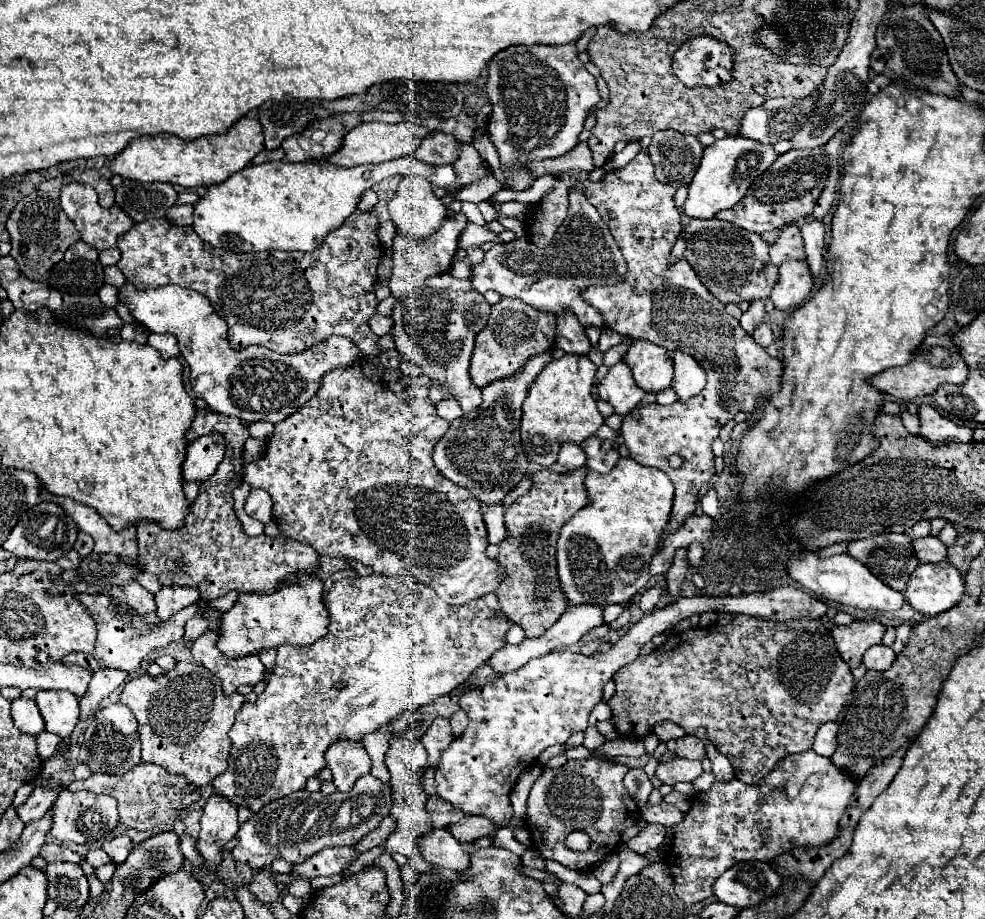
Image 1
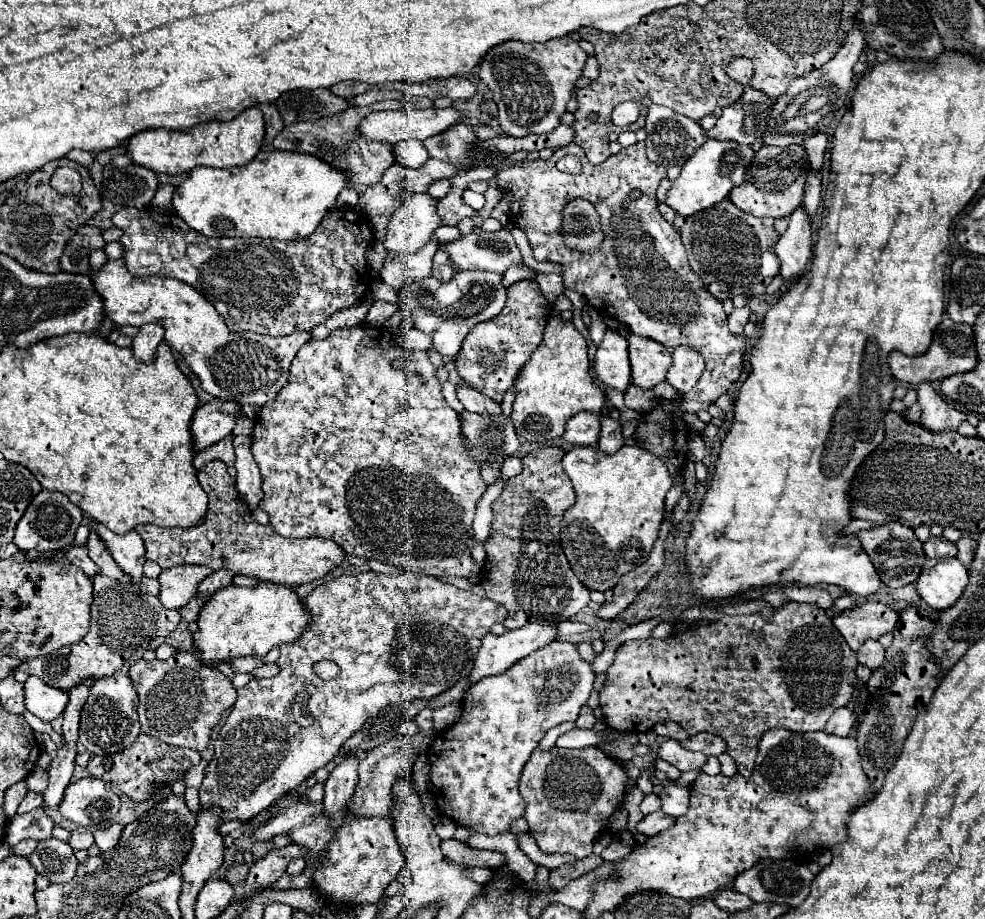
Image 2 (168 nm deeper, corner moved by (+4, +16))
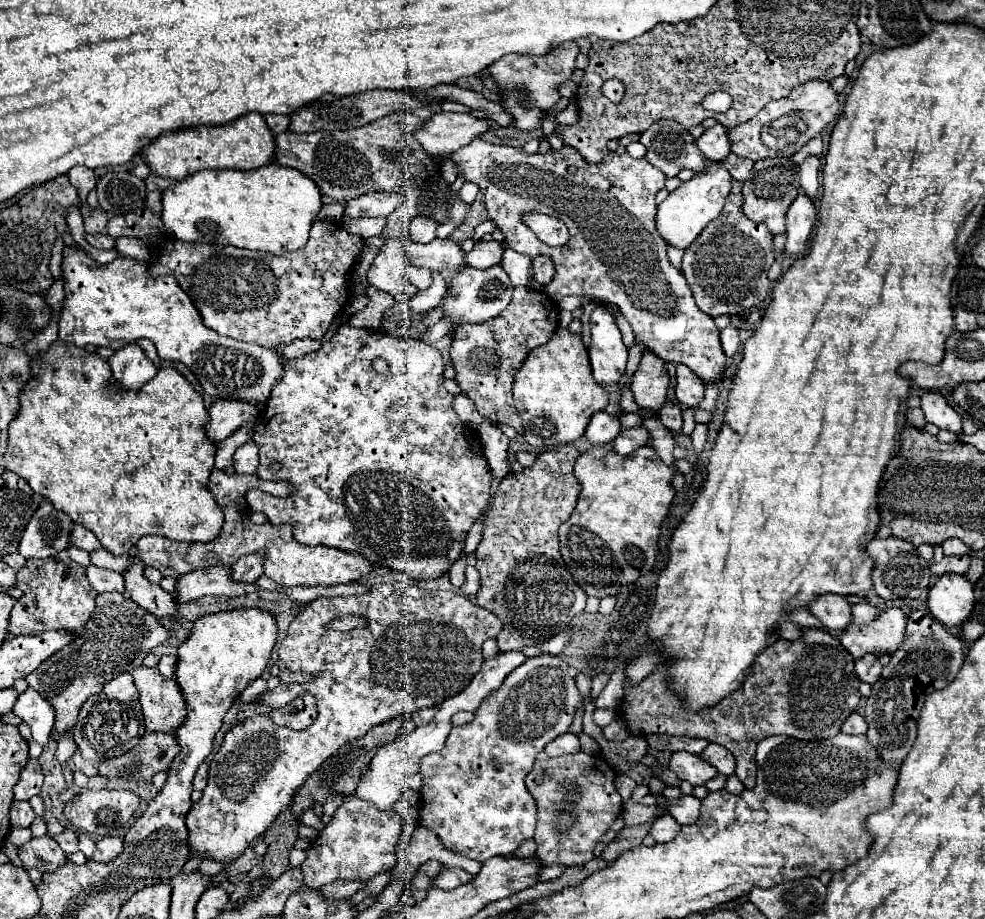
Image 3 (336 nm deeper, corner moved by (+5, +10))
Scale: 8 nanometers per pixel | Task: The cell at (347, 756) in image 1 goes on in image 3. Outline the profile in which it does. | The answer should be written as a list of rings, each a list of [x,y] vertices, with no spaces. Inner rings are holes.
[[[346,796],[344,804],[334,812],[330,824],[308,846],[308,858],[302,862],[304,882],[320,888],[334,880],[364,880],[396,866],[394,846],[400,838],[402,818],[394,810],[378,810],[372,802]]]

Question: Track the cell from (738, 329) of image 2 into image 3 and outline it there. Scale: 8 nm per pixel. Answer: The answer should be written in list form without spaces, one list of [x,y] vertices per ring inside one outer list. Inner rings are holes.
[[[728,326],[720,332],[720,344],[722,344],[722,350],[728,358],[732,358],[736,352],[738,352],[738,344],[740,344],[740,338],[738,338],[738,330],[734,326]]]

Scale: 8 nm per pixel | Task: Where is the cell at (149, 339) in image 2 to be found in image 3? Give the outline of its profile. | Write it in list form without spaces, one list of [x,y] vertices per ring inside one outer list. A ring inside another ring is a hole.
[[[128,344],[116,350],[108,358],[108,364],[112,370],[112,382],[120,390],[138,392],[138,388],[142,388],[158,374],[158,366],[148,360],[138,344]]]

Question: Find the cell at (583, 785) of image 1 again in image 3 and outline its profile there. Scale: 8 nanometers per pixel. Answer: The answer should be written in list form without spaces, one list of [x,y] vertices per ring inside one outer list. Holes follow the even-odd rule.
[[[546,752],[536,756],[534,768],[526,776],[526,786],[538,804],[538,826],[534,834],[538,844],[536,856],[546,866],[576,866],[594,858],[596,844],[620,816],[622,798],[614,788],[614,778],[616,772],[602,758],[590,756],[586,752],[566,754],[558,758],[550,758]],[[560,806],[568,806],[576,816],[576,824],[568,830],[568,834],[560,834],[556,830],[556,812]]]

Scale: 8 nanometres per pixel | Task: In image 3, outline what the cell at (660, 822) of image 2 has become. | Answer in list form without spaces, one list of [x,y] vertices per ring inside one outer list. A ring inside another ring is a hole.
[[[670,814],[656,818],[652,824],[652,830],[650,830],[650,834],[656,842],[670,842],[678,832],[680,832],[680,824]]]

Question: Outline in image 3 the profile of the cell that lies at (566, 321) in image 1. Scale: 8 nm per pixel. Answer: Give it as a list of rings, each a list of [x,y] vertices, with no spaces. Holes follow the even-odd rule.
[[[536,256],[532,260],[532,268],[534,268],[534,278],[538,284],[542,284],[542,286],[550,284],[550,280],[554,276],[554,262],[548,256]]]

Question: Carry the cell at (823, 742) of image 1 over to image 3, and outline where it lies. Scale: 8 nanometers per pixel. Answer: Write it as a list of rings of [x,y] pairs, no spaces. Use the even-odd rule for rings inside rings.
[[[852,712],[852,714],[848,716],[848,720],[844,722],[844,726],[842,726],[842,732],[844,732],[844,734],[866,734],[866,730],[868,730],[866,720],[864,720],[864,716],[860,716],[858,712]]]

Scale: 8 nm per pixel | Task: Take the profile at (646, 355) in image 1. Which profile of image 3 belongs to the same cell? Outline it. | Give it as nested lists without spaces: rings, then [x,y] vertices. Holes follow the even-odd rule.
[[[646,352],[642,356],[640,368],[632,376],[632,392],[636,404],[640,408],[658,412],[666,402],[668,384],[670,384],[670,376],[666,372],[664,362],[656,354]]]

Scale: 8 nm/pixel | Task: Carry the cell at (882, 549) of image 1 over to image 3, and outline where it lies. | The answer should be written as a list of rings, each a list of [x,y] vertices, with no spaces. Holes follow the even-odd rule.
[[[874,538],[868,546],[866,546],[868,554],[872,556],[872,560],[876,562],[874,572],[872,572],[872,582],[874,582],[874,590],[882,600],[896,600],[896,598],[906,598],[906,590],[908,588],[928,588],[930,586],[930,570],[928,570],[928,562],[918,554],[918,550],[900,538]]]

